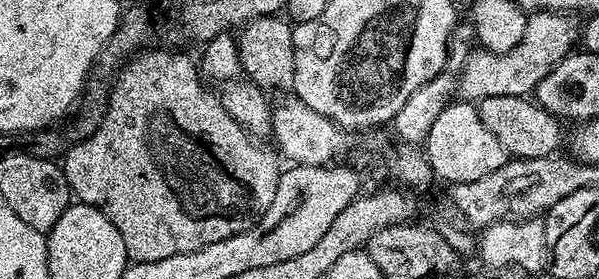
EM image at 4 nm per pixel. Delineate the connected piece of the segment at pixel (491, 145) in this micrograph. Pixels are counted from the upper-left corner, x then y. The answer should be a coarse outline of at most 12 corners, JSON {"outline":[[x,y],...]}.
{"outline":[[452,100],[430,124],[433,175],[467,184],[510,158],[479,109]]}

